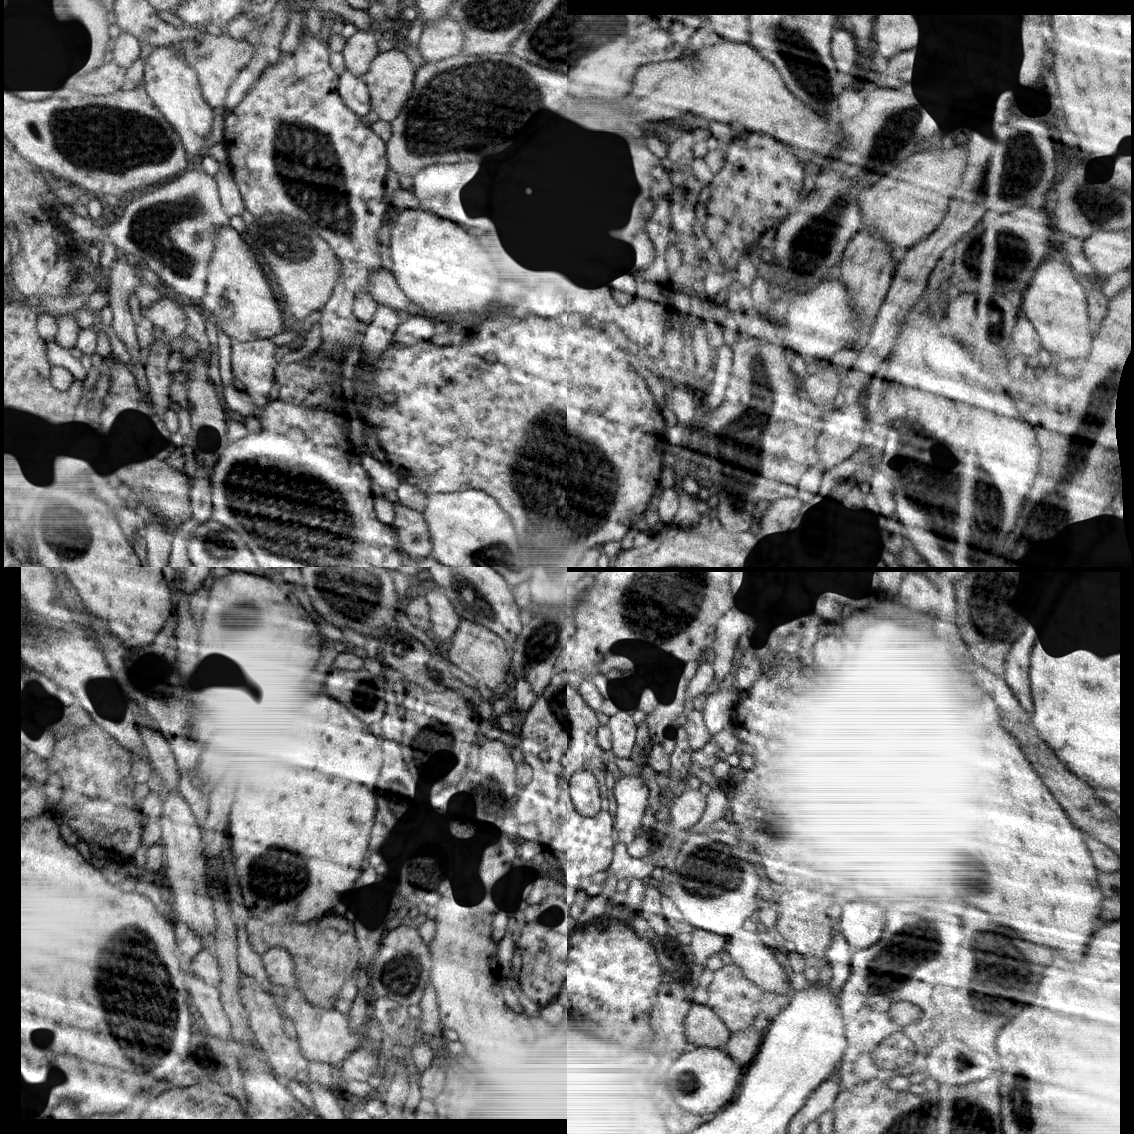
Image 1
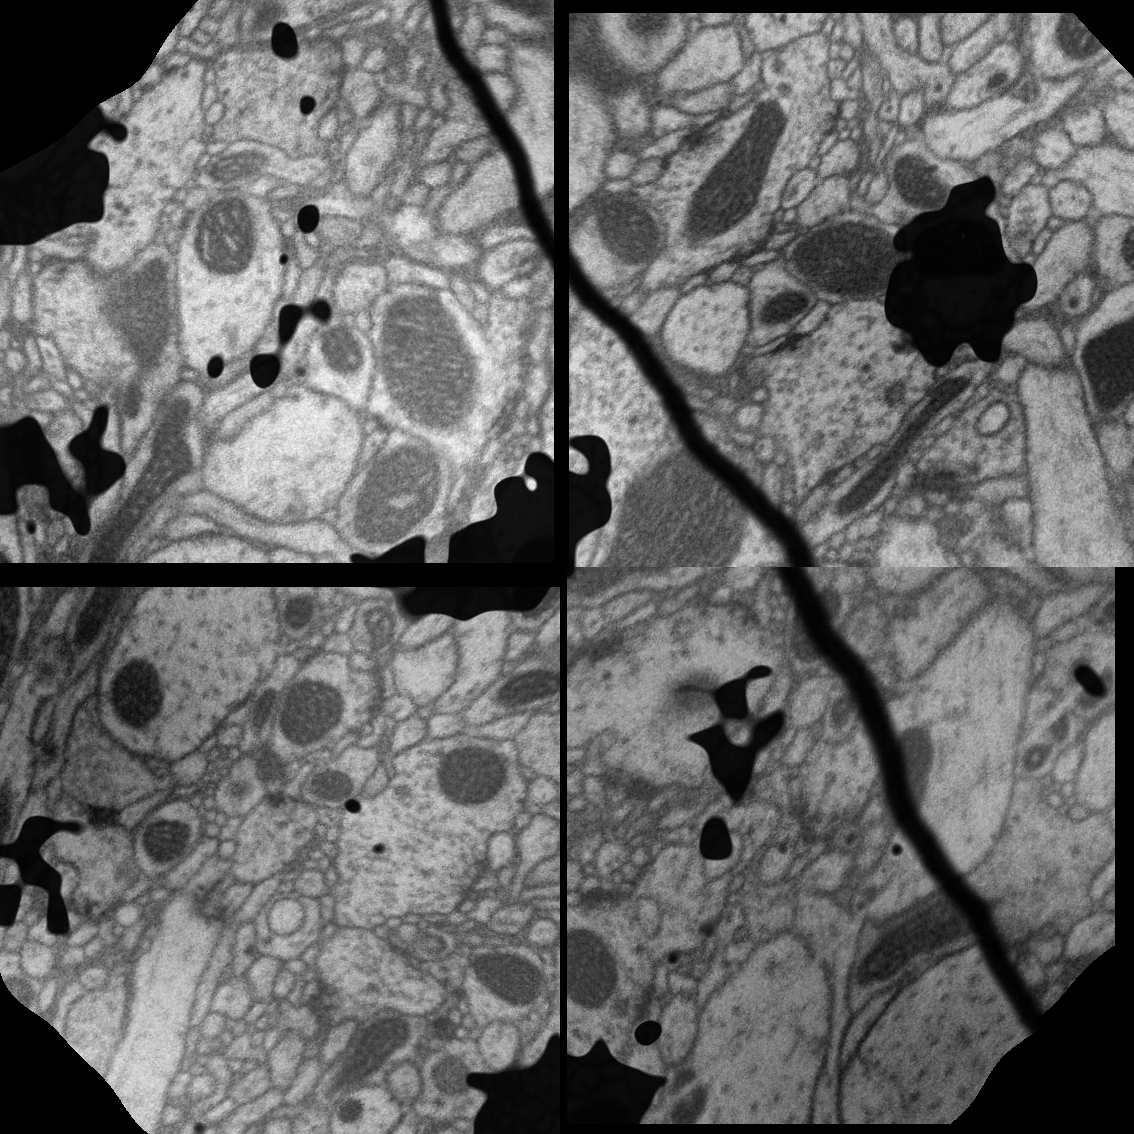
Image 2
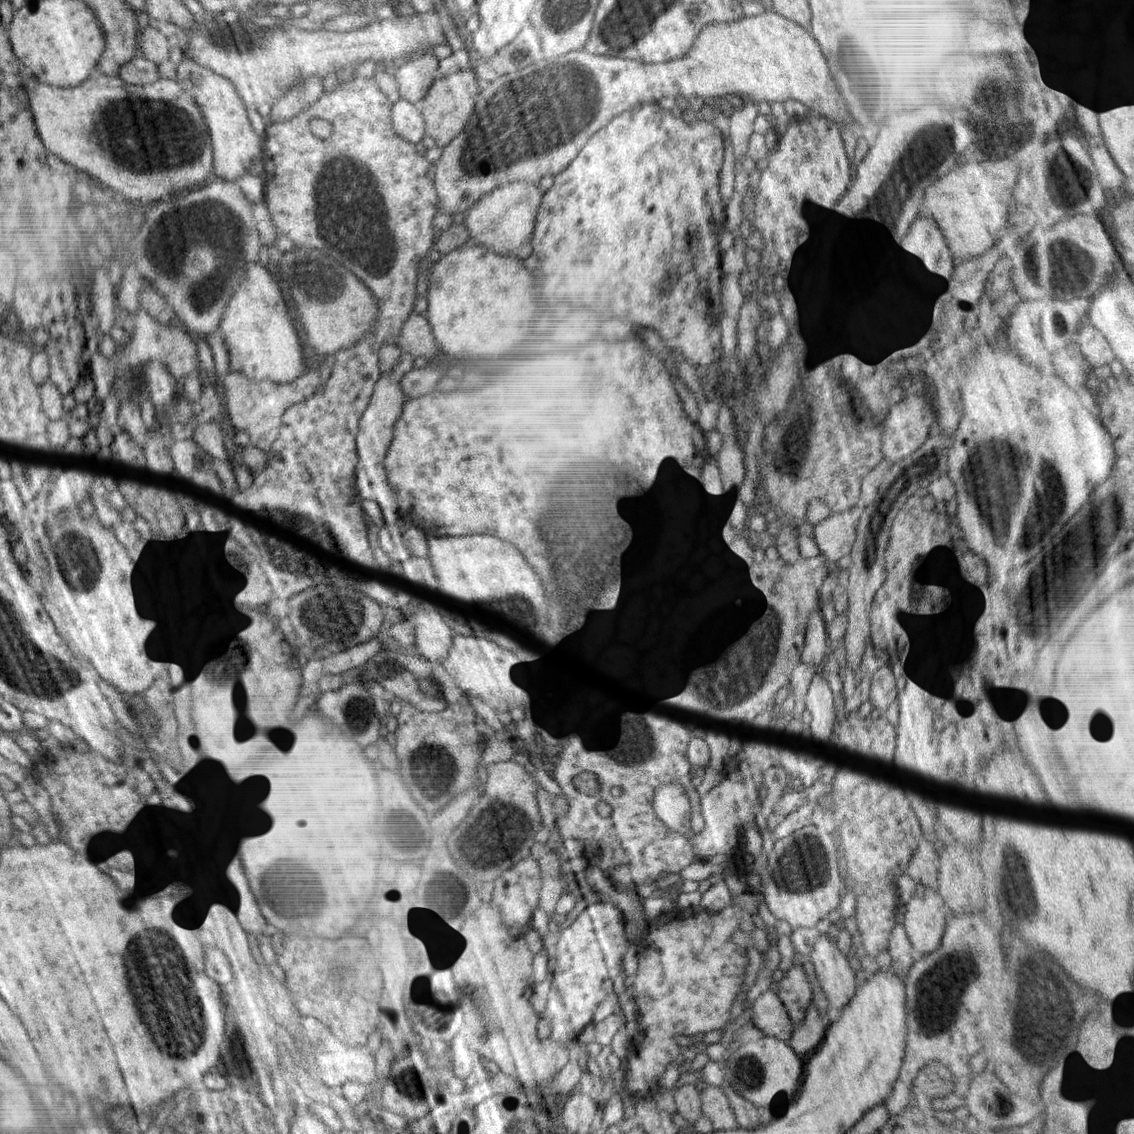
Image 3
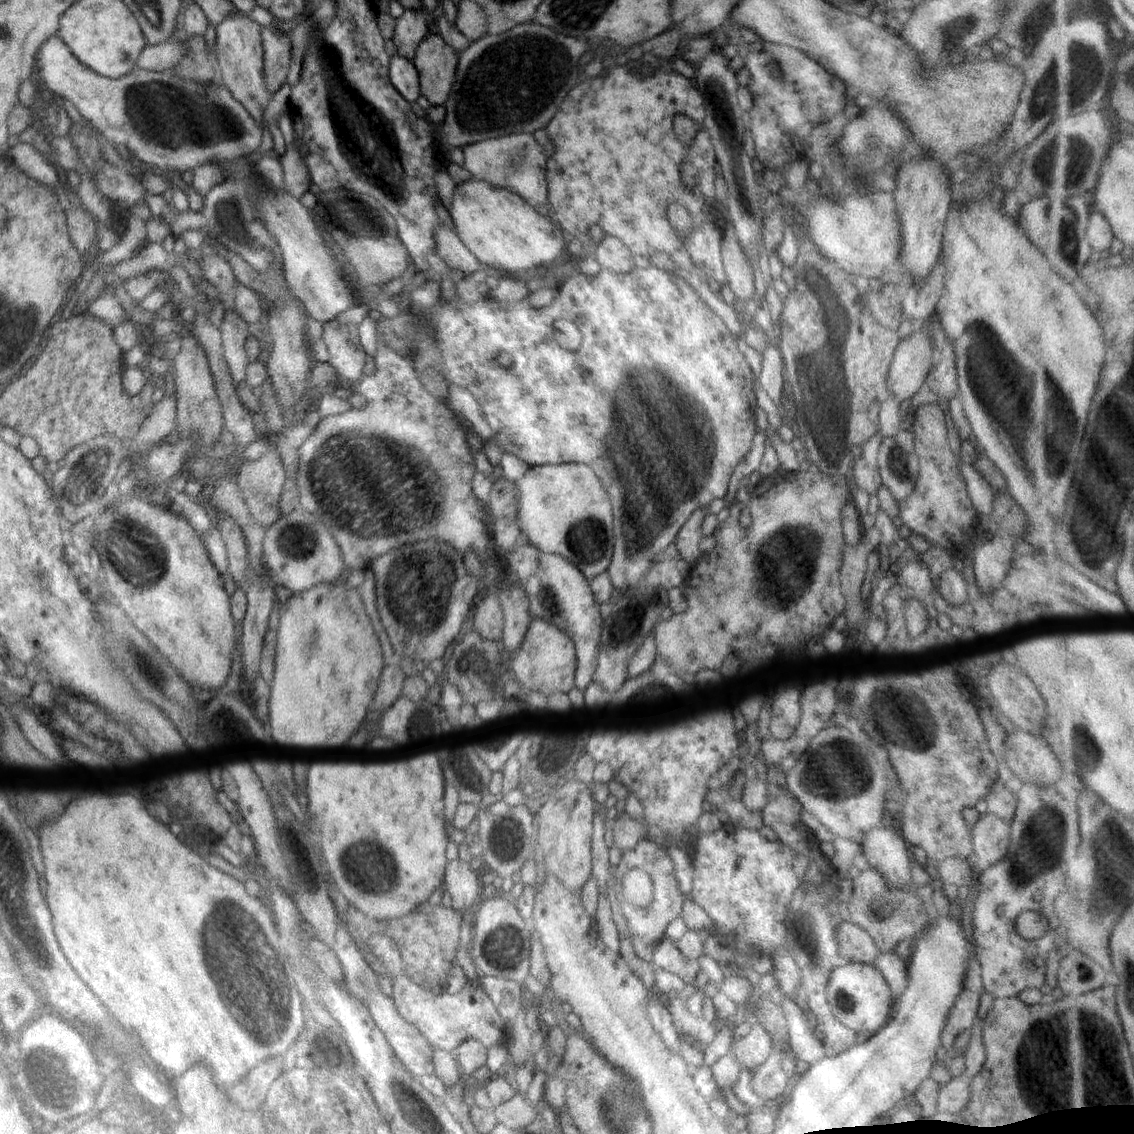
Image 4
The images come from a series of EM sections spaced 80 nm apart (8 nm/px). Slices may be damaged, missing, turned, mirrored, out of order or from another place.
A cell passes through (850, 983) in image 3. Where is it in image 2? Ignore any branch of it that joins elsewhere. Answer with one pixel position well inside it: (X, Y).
(498, 1048)

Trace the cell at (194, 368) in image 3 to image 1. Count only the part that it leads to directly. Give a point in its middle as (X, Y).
(166, 315)

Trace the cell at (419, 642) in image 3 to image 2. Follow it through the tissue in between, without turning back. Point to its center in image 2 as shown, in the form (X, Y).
(436, 622)

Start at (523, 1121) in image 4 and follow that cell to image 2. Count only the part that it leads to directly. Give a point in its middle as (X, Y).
(37, 962)

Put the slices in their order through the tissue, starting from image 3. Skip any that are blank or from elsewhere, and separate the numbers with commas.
3, 1, 4, 2

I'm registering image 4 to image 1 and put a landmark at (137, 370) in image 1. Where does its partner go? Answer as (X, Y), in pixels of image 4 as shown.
(216, 363)

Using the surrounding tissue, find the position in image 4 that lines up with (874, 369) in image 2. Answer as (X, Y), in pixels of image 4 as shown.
(643, 125)

